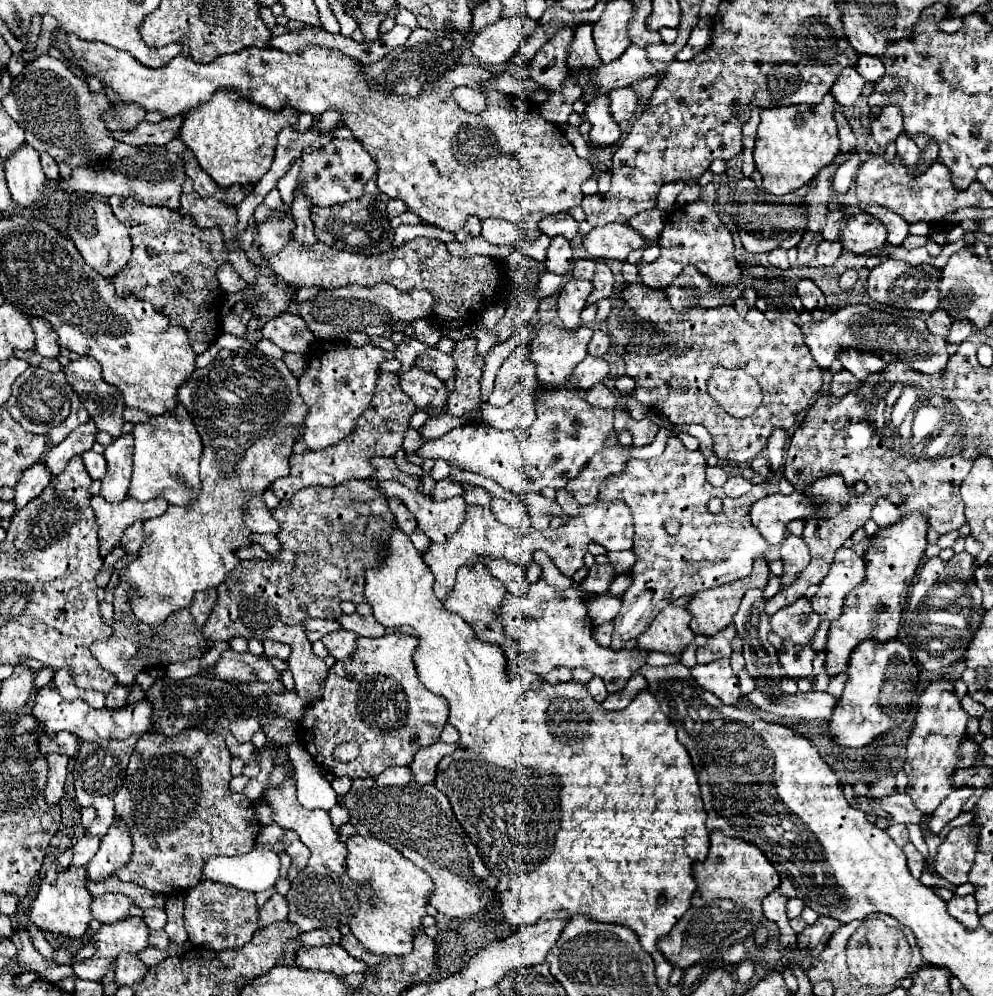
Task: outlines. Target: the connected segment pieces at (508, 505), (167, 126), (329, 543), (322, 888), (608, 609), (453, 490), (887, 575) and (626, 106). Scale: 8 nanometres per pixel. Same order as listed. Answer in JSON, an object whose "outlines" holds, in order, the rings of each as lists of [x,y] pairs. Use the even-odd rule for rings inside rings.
{"outlines":[[[[494,498],[492,500],[492,514],[506,526],[518,529],[518,534],[526,535],[532,534],[539,530],[530,526],[530,514],[524,506],[514,504],[514,502],[506,502],[502,498]]],[[[176,116],[176,118],[164,118],[158,124],[140,122],[134,130],[128,130],[128,132],[116,130],[116,132],[110,132],[110,136],[114,140],[126,142],[130,146],[142,146],[142,144],[164,146],[174,138],[174,134],[180,130],[180,126],[182,126],[182,116]]],[[[348,480],[334,488],[320,488],[320,486],[308,486],[292,496],[292,500],[280,502],[280,506],[272,510],[272,515],[280,524],[280,530],[276,532],[276,538],[280,542],[278,554],[270,554],[266,560],[244,560],[238,564],[224,584],[218,586],[218,602],[204,624],[204,636],[210,642],[220,640],[232,640],[236,636],[242,636],[246,640],[278,640],[284,644],[290,644],[292,648],[292,660],[290,672],[296,680],[296,694],[304,702],[312,702],[316,696],[320,696],[320,688],[324,686],[328,666],[322,658],[316,658],[312,654],[312,644],[308,642],[302,622],[306,618],[326,618],[326,620],[338,620],[342,614],[340,602],[352,600],[354,604],[364,602],[364,572],[366,568],[378,568],[382,560],[386,558],[386,544],[392,534],[392,526],[396,526],[396,520],[388,508],[388,498],[384,492],[380,492],[380,486],[376,480]]],[[[288,772],[282,786],[270,786],[264,792],[266,804],[272,808],[272,820],[274,824],[282,828],[296,830],[300,840],[310,850],[310,860],[304,872],[300,872],[286,894],[288,900],[288,922],[296,924],[300,932],[316,930],[316,928],[338,928],[338,924],[348,924],[352,918],[352,912],[356,910],[356,892],[360,890],[358,884],[354,884],[346,874],[346,848],[338,842],[338,834],[334,832],[334,826],[330,822],[330,816],[326,810],[306,810],[296,800],[294,790],[294,776]]],[[[622,594],[594,596],[592,600],[588,600],[588,614],[592,616],[594,624],[606,624],[616,618],[616,614],[620,612],[620,604],[622,604]]],[[[452,478],[438,480],[432,498],[434,500],[444,500],[444,498],[452,498],[452,496],[464,496],[464,486],[460,482],[452,480]]],[[[912,512],[908,516],[902,516],[902,520],[892,526],[878,528],[876,534],[870,538],[870,544],[864,552],[866,562],[864,582],[856,586],[852,592],[848,592],[848,596],[844,598],[842,614],[836,620],[832,620],[828,630],[828,642],[824,648],[828,676],[838,676],[846,672],[848,656],[852,648],[856,648],[860,642],[864,640],[890,642],[896,638],[900,614],[908,604],[906,600],[908,588],[928,546],[926,532],[928,532],[928,516],[924,516],[922,512]]],[[[630,88],[612,90],[608,94],[608,98],[610,98],[610,112],[612,112],[612,118],[616,122],[632,118],[632,114],[634,114],[634,110],[638,106],[638,98]]]]}

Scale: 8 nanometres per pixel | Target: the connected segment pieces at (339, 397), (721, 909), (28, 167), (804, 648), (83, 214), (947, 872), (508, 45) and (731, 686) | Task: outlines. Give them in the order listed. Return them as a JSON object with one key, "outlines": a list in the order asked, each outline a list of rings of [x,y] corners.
{"outlines":[[[[334,342],[330,346],[320,346],[308,362],[304,376],[300,378],[300,396],[308,404],[310,412],[304,420],[304,442],[310,450],[322,450],[344,440],[356,418],[366,410],[374,396],[376,380],[380,374],[380,362],[394,358],[394,352],[386,352],[378,346],[354,348],[346,342]]],[[[714,830],[710,834],[710,854],[704,862],[694,864],[694,878],[698,890],[694,892],[692,906],[680,922],[658,940],[658,948],[676,968],[688,968],[708,958],[714,958],[736,942],[748,938],[762,920],[762,900],[778,888],[780,876],[768,862],[764,852],[740,838],[726,836]]],[[[24,144],[6,158],[6,180],[10,194],[18,204],[30,208],[38,206],[46,176],[40,166],[40,156],[30,144]]],[[[782,642],[782,648],[778,650],[778,660],[786,676],[808,676],[812,672],[812,660],[816,654],[818,652],[812,648],[812,642]]],[[[94,198],[76,200],[70,208],[70,226],[68,228],[70,228],[68,238],[76,244],[82,258],[98,274],[102,274],[106,278],[114,278],[124,268],[124,264],[128,264],[130,250],[132,250],[128,230],[120,220],[116,220],[112,208],[106,202],[94,200]]],[[[972,824],[952,828],[934,856],[934,870],[954,884],[964,884],[972,868],[976,828]]],[[[526,16],[500,18],[474,36],[470,50],[482,64],[502,64],[518,52],[522,40],[530,36],[534,28],[536,22]]],[[[720,658],[710,664],[700,664],[694,670],[696,670],[694,678],[702,688],[708,688],[714,692],[724,704],[736,704],[736,700],[740,698],[738,678],[730,668],[728,658]]]]}

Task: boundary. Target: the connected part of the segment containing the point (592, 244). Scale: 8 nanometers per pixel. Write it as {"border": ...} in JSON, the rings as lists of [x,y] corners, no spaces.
{"border":[[[606,224],[602,228],[592,228],[584,236],[582,246],[594,260],[626,262],[628,254],[642,246],[642,236],[632,232],[628,224]]]}

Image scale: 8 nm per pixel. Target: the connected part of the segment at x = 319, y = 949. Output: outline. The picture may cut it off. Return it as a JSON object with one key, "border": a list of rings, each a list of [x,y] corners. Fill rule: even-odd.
{"border":[[[340,944],[302,946],[296,952],[296,964],[304,970],[320,970],[334,974],[354,974],[366,970],[366,964],[354,960]]]}

